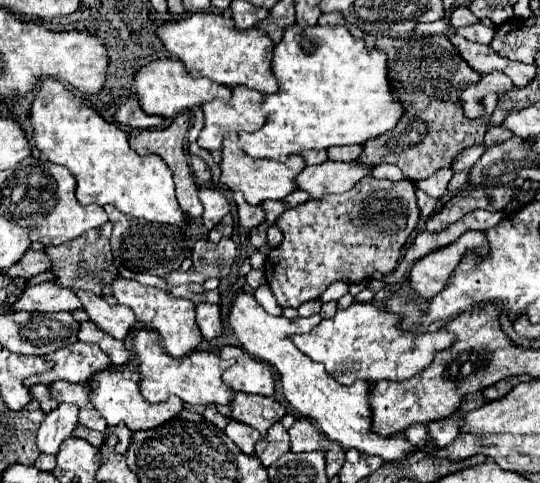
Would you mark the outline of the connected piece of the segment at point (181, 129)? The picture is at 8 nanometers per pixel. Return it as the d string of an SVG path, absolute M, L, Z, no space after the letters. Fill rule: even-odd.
M181 113L181 115L177 115L173 119L173 123L167 129L145 129L145 131L139 131L137 135L131 135L129 137L129 143L131 143L131 149L135 153L139 153L139 155L155 153L155 155L159 155L169 165L169 169L173 171L173 179L175 179L175 187L177 187L177 201L179 201L181 209L189 217L201 217L203 215L203 205L201 205L201 201L197 197L195 181L191 181L191 169L189 169L189 163L187 163L185 149L183 149L187 129L189 129L189 115L187 113ZM191 187L193 187L193 193L191 193Z

